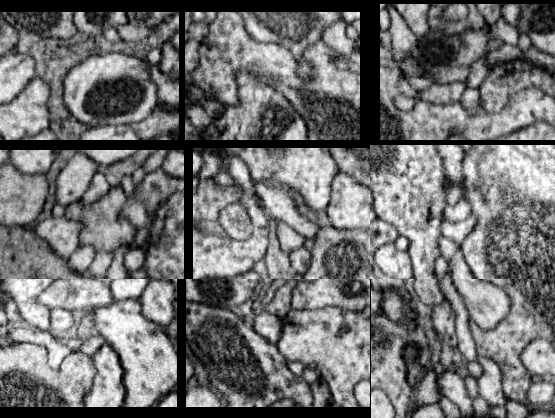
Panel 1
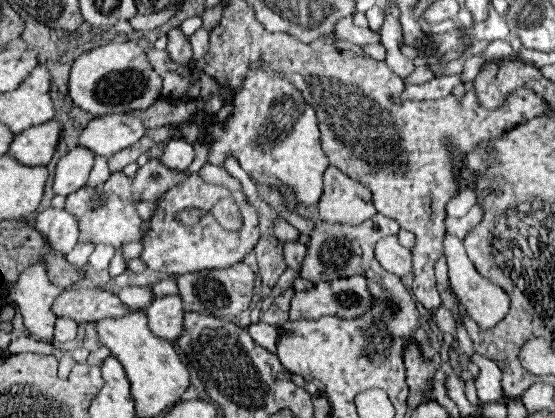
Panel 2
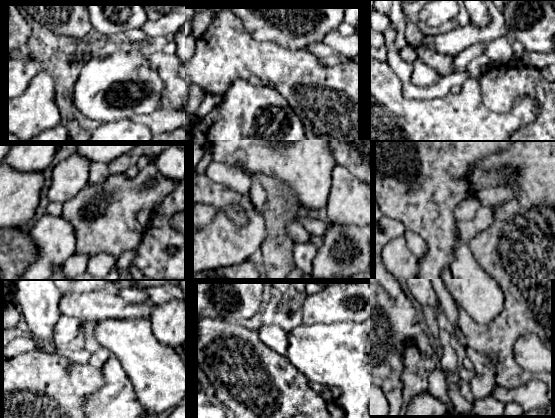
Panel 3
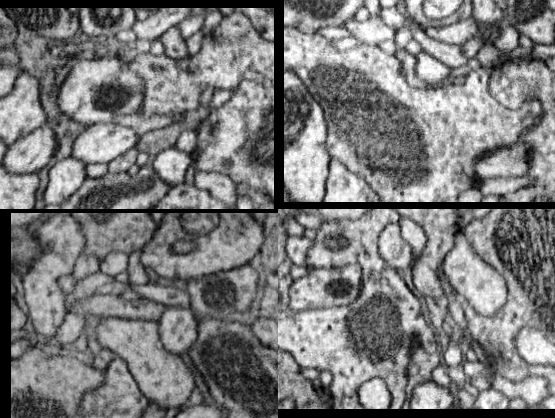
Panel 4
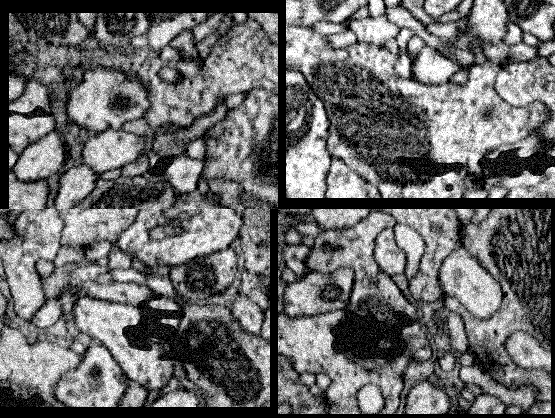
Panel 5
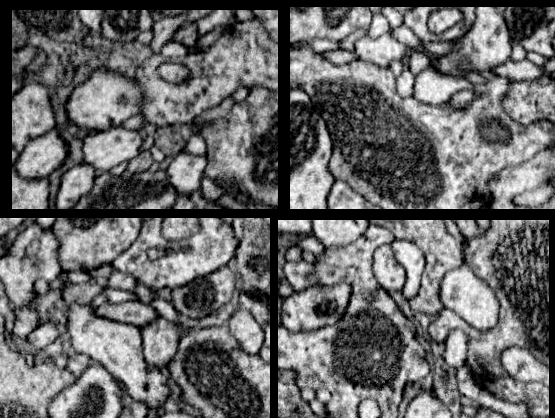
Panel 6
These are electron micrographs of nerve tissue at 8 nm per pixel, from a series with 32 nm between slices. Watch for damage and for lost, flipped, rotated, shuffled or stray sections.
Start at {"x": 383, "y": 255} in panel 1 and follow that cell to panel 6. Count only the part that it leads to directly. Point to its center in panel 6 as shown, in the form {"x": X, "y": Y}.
{"x": 387, "y": 270}

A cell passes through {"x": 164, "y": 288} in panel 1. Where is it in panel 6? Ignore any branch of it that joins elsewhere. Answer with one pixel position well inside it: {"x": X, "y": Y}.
{"x": 161, "y": 339}

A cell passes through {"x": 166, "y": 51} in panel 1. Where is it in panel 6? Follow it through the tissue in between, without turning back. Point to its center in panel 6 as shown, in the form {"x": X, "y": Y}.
{"x": 188, "y": 35}

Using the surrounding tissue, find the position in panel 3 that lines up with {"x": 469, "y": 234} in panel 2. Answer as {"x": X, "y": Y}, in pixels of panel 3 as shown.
{"x": 474, "y": 237}

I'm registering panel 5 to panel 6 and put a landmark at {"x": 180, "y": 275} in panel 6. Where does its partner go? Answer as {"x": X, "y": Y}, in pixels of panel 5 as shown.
{"x": 180, "y": 255}

